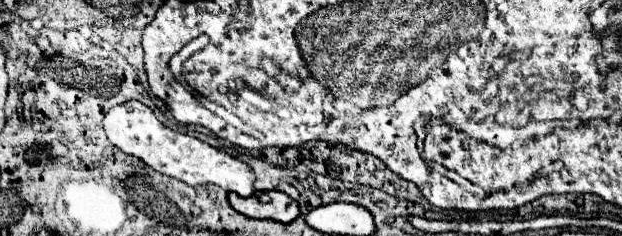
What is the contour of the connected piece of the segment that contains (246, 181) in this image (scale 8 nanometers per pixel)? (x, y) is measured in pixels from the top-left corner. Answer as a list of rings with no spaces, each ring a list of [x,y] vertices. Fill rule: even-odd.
[[[126,101],[112,107],[104,117],[104,131],[110,143],[116,145],[120,151],[138,157],[158,173],[180,179],[186,185],[194,187],[202,183],[214,183],[226,191],[238,193],[240,197],[250,197],[254,193],[254,171],[246,163],[238,161],[236,157],[230,157],[220,149],[210,147],[204,141],[198,141],[196,137],[176,133],[164,127],[156,119],[154,111],[142,105],[140,101]]]

